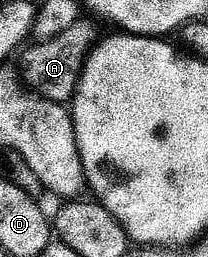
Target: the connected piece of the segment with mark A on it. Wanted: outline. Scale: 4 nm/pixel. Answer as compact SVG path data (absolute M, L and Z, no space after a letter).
M87 21L76 23L66 29L66 33L58 33L58 37L53 39L33 42L33 47L20 59L20 75L25 83L23 86L50 103L71 104L76 86L80 84L80 74L84 72L84 65L97 42L96 31Z

